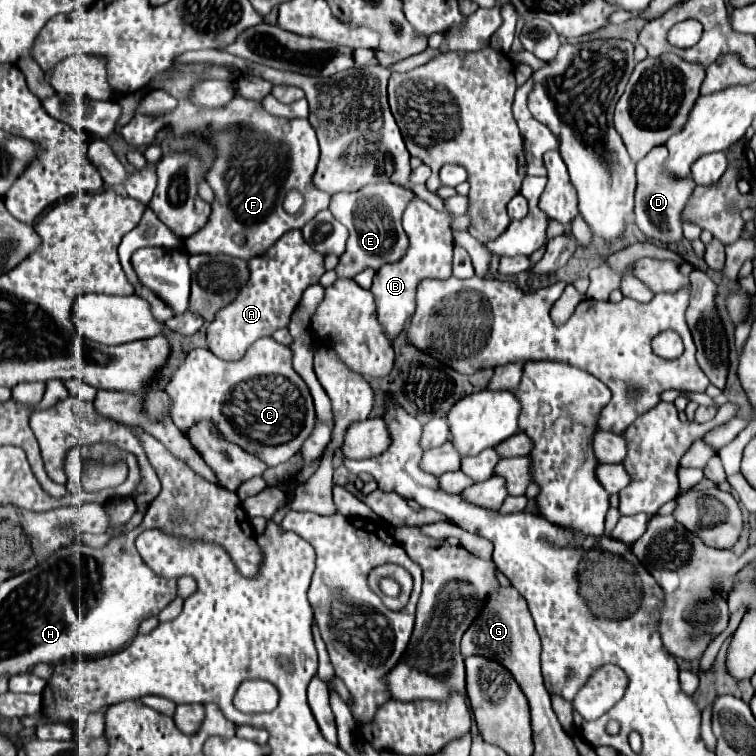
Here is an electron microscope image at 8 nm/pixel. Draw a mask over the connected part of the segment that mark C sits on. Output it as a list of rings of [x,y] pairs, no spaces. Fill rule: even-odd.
[[[274,338],[256,340],[236,362],[222,360],[208,348],[196,348],[164,390],[172,398],[172,420],[182,434],[200,420],[210,420],[222,438],[258,456],[266,466],[288,462],[316,422],[310,390],[292,368],[292,350]]]

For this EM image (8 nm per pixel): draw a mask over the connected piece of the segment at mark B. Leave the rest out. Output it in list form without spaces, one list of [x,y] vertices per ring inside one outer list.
[[[420,198],[410,200],[410,204],[404,210],[404,230],[410,238],[410,248],[406,256],[400,262],[384,264],[372,284],[372,294],[376,298],[378,306],[378,318],[388,334],[390,340],[394,340],[402,328],[406,318],[410,318],[416,310],[416,286],[424,278],[450,278],[452,276],[452,230],[450,230],[450,218],[438,210],[434,210],[430,204],[426,204]]]

